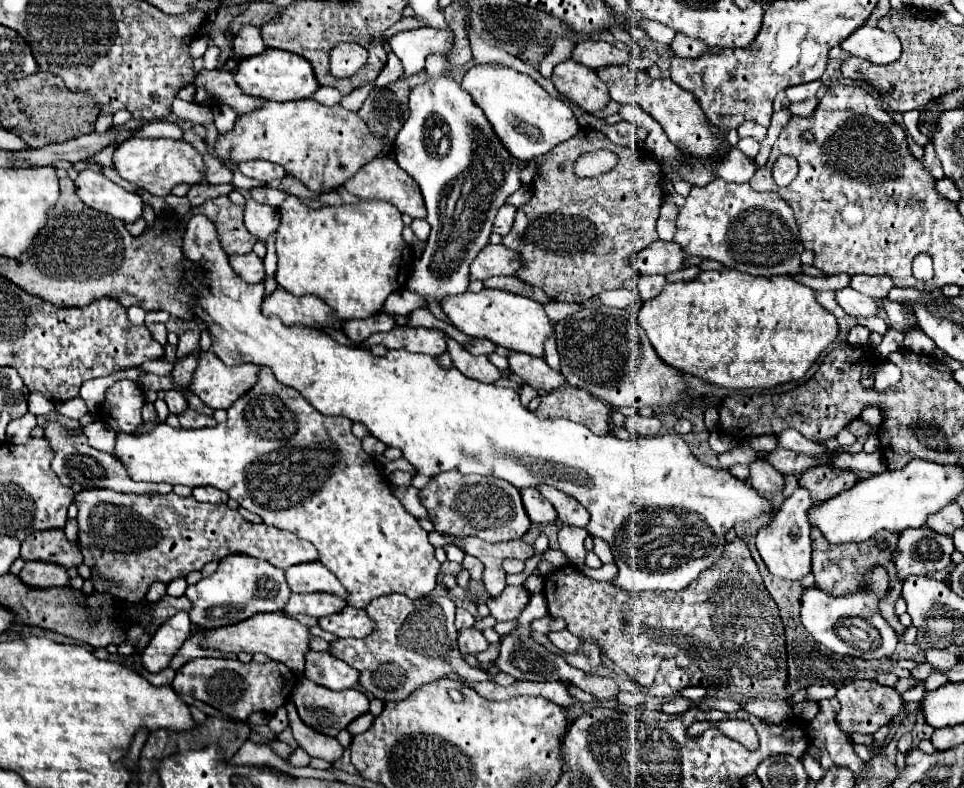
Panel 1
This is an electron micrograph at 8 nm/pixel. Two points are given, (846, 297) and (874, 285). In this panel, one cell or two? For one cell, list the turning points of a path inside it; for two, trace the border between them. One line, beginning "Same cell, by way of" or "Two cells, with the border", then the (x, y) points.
Two cells, with the border (850, 287), (878, 301)

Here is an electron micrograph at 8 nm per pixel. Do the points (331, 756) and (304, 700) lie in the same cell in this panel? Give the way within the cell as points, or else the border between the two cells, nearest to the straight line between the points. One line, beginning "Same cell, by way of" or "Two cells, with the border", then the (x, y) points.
Two cells, with the border (290, 699), (292, 700), (292, 703), (294, 703), (295, 705), (299, 718), (308, 727), (313, 728), (313, 730), (316, 730), (321, 734), (337, 737)

